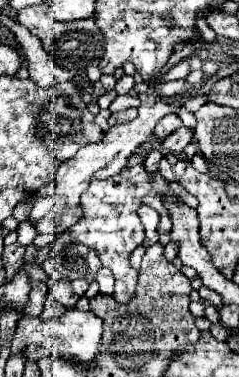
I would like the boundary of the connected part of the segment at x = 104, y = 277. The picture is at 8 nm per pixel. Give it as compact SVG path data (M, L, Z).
M100 267L98 269L96 281L100 285L100 293L102 295L112 295L112 291L114 291L114 277L112 277L112 271L108 267Z

